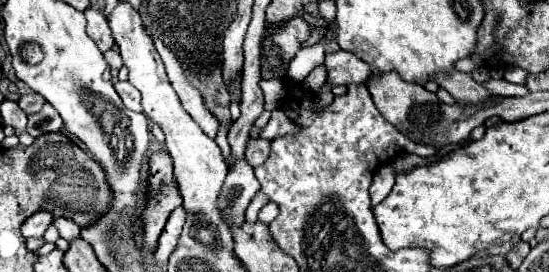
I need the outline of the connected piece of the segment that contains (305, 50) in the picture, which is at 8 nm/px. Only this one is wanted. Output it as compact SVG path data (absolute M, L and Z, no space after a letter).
M331 30L317 44L308 47L302 47L289 64L287 78L300 83L309 73L319 65L324 64L325 42L331 39Z

